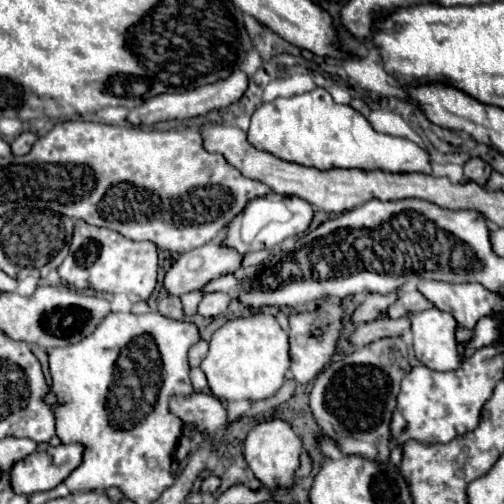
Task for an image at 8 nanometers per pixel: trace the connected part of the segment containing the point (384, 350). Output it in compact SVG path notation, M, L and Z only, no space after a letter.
M402 338L376 340L324 368L310 392L312 416L342 454L358 454L386 462L390 454L390 422L400 392L400 380L408 372L408 352Z

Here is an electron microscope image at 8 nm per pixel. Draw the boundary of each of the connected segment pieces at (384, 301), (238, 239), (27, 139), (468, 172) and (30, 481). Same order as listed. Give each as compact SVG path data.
M398 290L384 294L384 296L380 296L376 292L368 294L366 300L354 312L354 324L364 324L364 322L372 322L372 320L380 318L380 314L396 300L396 296L398 296Z
M236 216L234 218L234 222L230 224L230 232L228 232L228 236L226 236L226 242L224 242L226 246L230 246L230 248L236 248L238 252L242 252L242 254L246 254L246 252L250 252L250 246L248 244L244 244L242 242L242 236L240 236L240 216Z
M22 132L10 146L12 146L12 152L14 154L28 154L32 144L36 140L36 134L34 132Z
M468 160L464 166L464 180L462 184L468 184L468 180L480 184L482 188L488 182L488 176L492 174L492 168L484 160Z
M84 444L50 446L44 452L26 456L12 468L12 488L16 494L34 494L56 488L72 470L82 464Z

